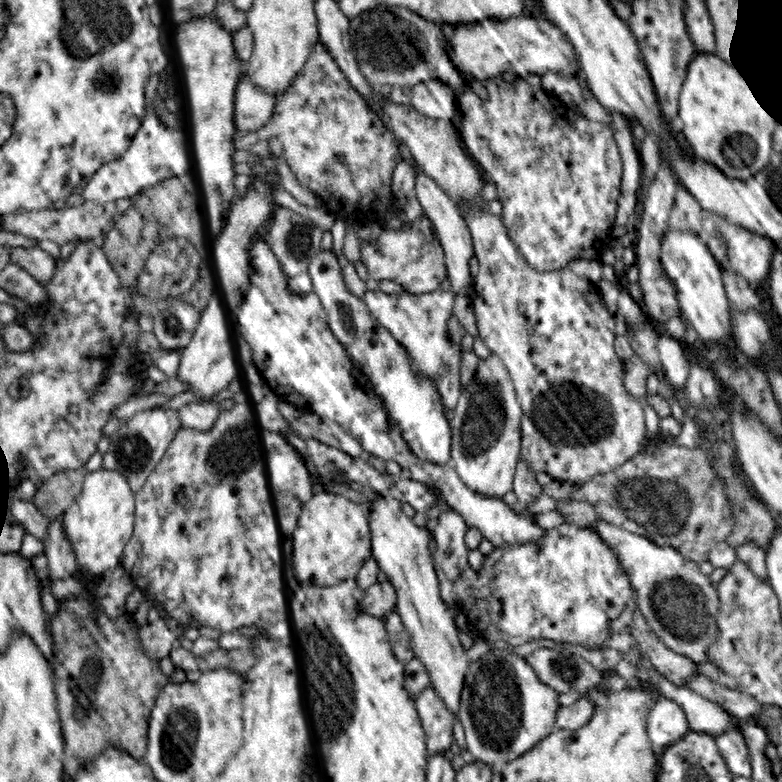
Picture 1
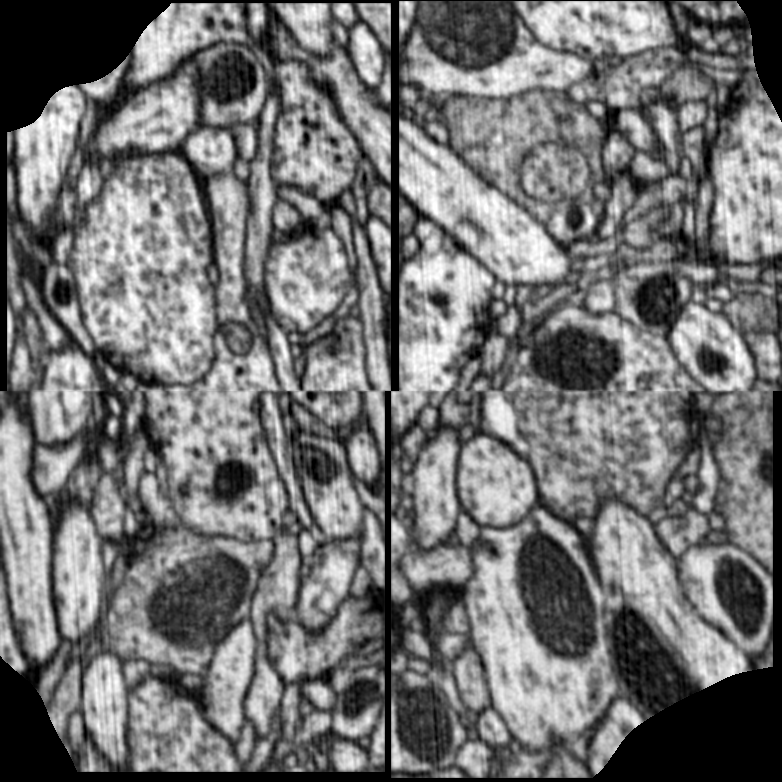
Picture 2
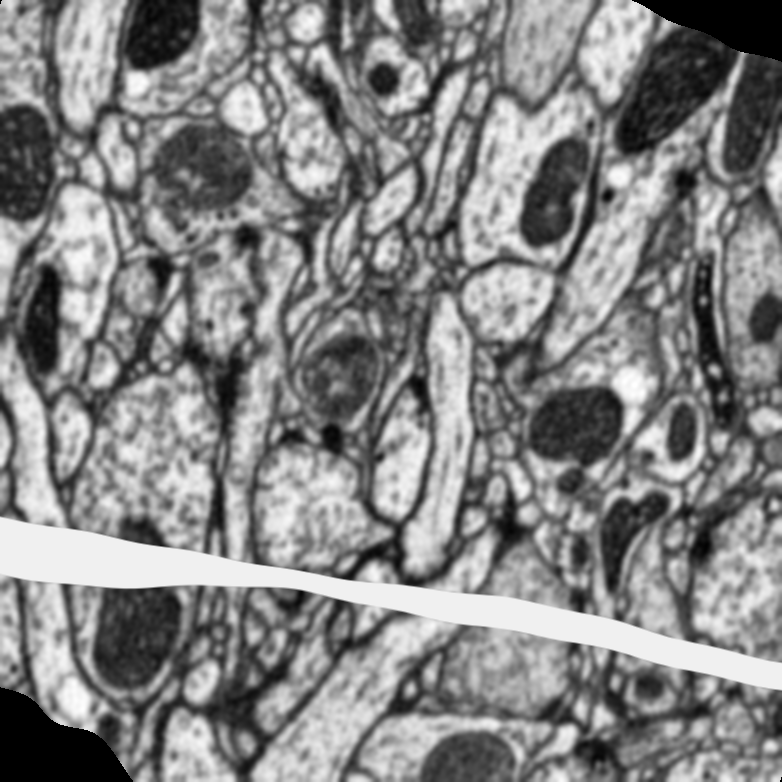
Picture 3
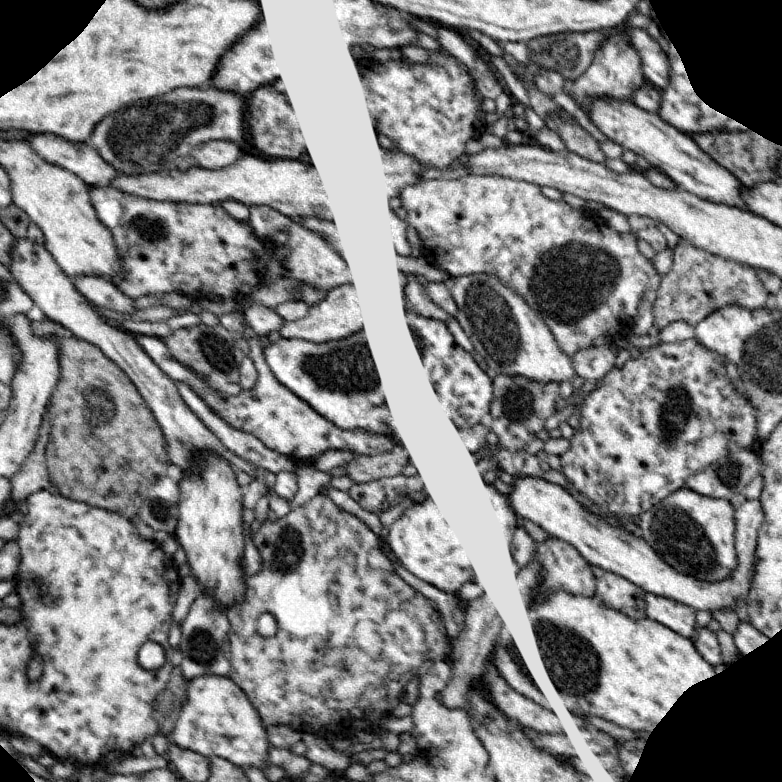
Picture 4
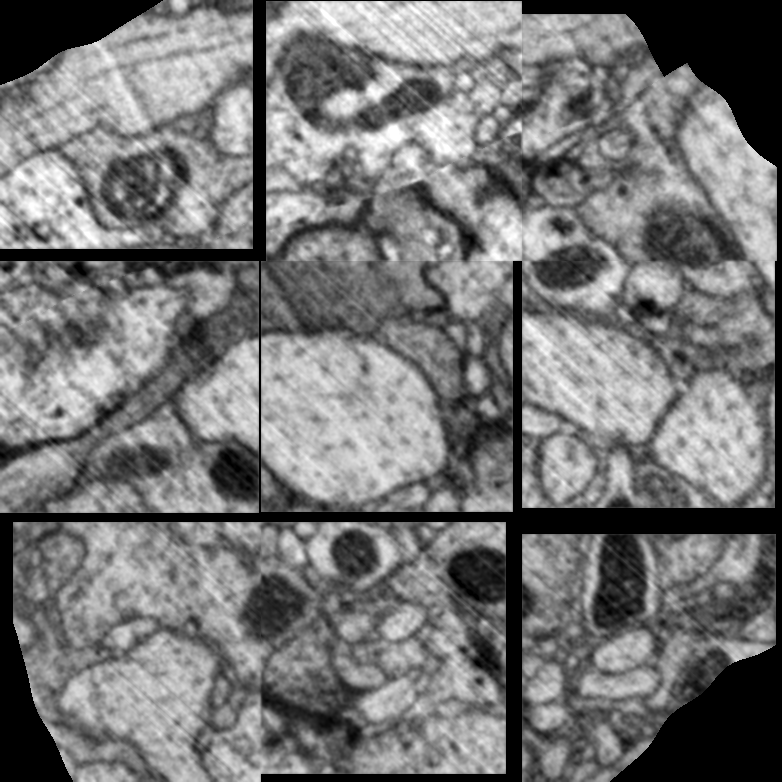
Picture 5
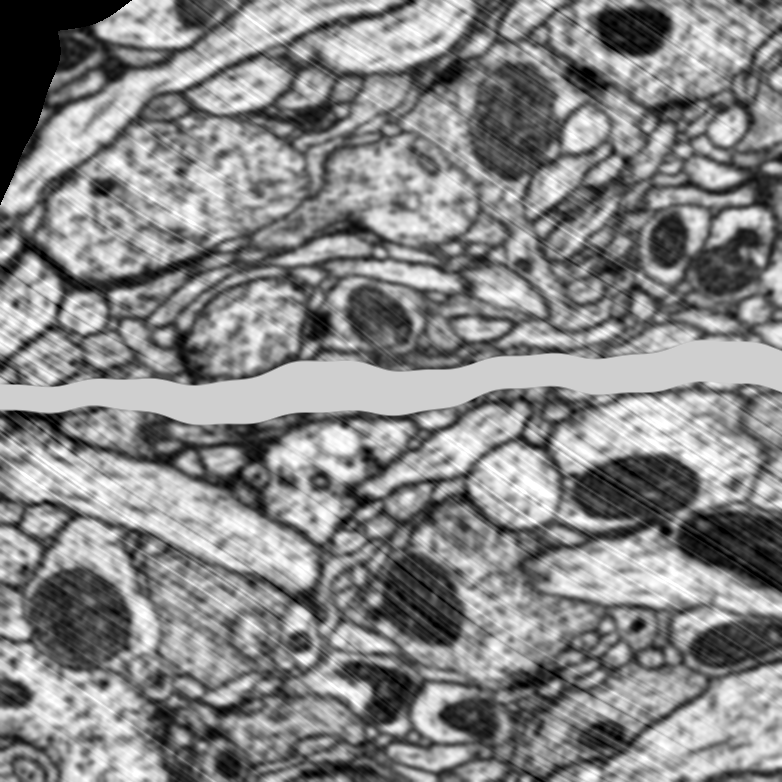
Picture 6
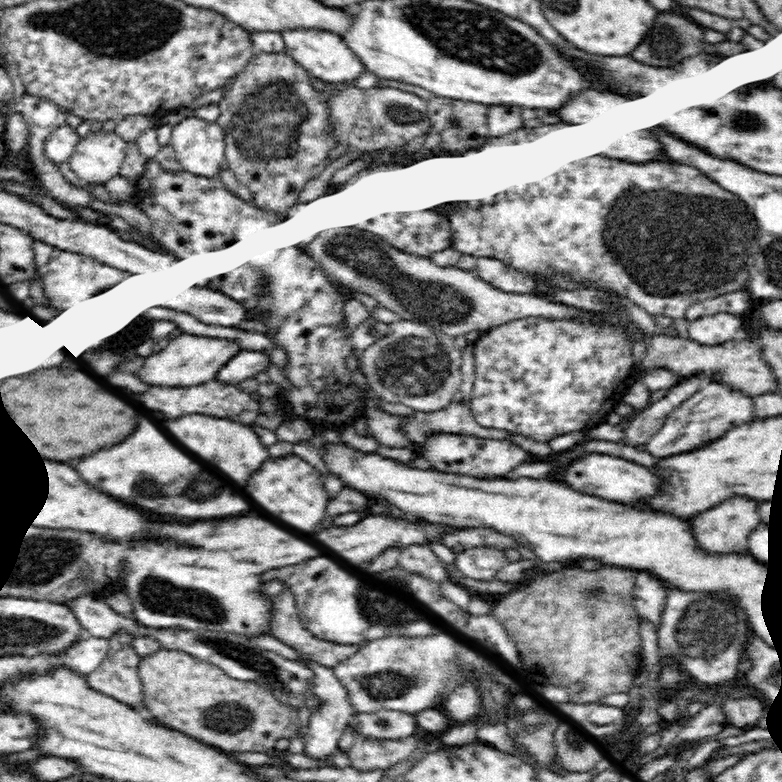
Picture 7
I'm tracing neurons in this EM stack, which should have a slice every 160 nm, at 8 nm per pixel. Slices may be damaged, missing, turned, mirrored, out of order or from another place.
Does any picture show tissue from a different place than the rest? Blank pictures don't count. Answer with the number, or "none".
5

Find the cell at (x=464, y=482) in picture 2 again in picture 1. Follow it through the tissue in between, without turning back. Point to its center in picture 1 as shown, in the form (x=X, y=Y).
(x=332, y=540)

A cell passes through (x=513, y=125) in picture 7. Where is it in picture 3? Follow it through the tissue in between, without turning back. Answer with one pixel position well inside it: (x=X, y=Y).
(x=105, y=369)

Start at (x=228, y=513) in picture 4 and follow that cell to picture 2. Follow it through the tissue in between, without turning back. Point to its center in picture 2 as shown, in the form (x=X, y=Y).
(x=518, y=249)

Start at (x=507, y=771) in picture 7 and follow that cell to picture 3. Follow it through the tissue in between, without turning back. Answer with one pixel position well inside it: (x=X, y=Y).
(x=752, y=570)

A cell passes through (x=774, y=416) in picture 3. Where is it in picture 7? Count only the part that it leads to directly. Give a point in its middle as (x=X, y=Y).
(x=321, y=737)

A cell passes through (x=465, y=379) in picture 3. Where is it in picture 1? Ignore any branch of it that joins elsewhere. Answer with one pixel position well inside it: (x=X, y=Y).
(x=401, y=551)

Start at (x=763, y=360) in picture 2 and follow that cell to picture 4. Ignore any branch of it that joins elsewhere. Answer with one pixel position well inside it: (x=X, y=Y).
(x=229, y=781)

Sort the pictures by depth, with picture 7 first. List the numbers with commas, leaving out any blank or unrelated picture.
7, 3, 6, 2, 1, 4

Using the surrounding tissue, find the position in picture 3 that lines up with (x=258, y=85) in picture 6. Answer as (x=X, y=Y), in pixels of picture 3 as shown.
(x=73, y=383)

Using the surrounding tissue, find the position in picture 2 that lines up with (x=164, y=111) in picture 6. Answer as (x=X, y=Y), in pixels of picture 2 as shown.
(x=67, y=289)

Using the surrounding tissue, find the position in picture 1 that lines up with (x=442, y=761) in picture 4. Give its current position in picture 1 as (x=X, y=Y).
(x=210, y=705)

